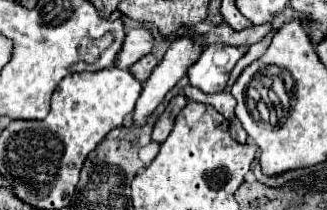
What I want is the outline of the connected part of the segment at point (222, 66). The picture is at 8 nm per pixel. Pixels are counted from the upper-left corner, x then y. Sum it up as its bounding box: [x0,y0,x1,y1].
[187,46,247,94]

